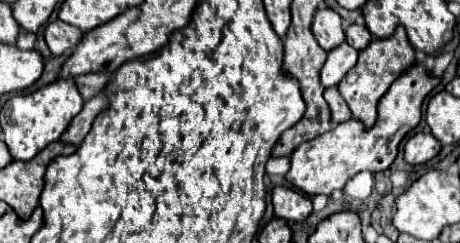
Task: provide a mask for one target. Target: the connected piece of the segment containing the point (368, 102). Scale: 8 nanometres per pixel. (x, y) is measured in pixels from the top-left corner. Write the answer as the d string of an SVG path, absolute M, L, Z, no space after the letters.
M397 26L395 34L391 38L383 38L383 40L377 38L365 50L361 50L359 60L357 60L357 64L353 68L359 74L357 82L355 84L347 84L347 80L339 82L339 94L349 104L351 112L353 112L353 118L363 122L363 126L369 130L375 124L375 118L377 118L377 102L379 102L379 98L413 64L415 64L415 50L407 42L407 34L405 34L403 26Z

